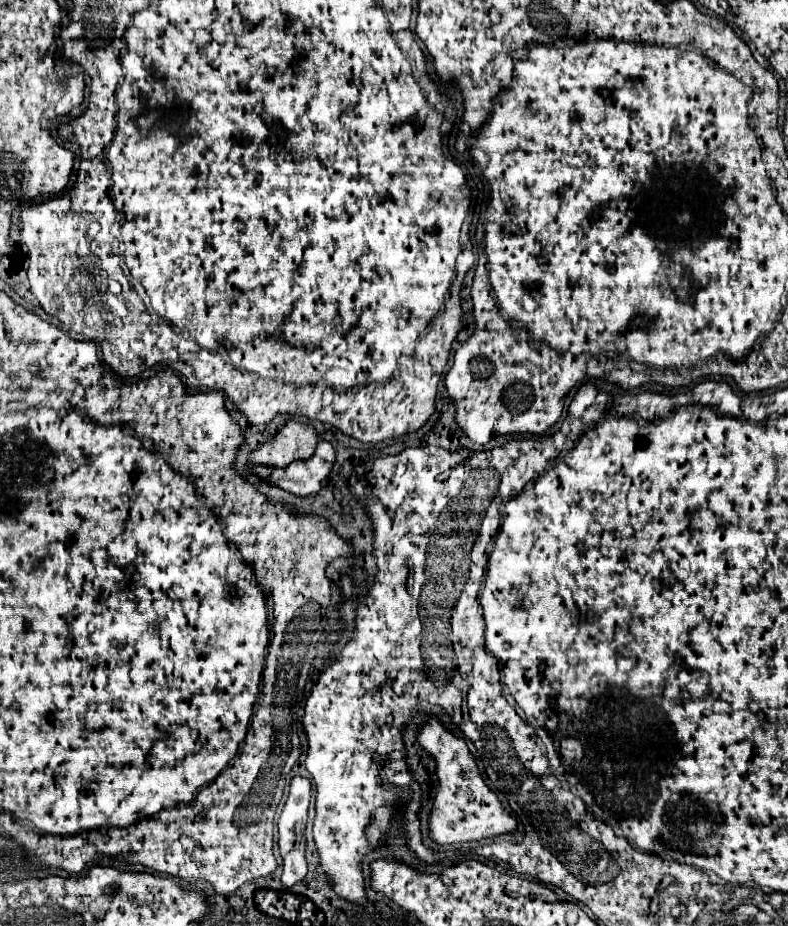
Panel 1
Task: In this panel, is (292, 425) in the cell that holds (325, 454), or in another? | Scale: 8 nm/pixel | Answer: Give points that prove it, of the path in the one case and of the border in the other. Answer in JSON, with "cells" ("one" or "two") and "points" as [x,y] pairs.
{"cells":"two","points":[[255,465],[285,469],[293,462],[308,460],[308,457],[315,453],[316,445],[318,445],[322,437]]}

